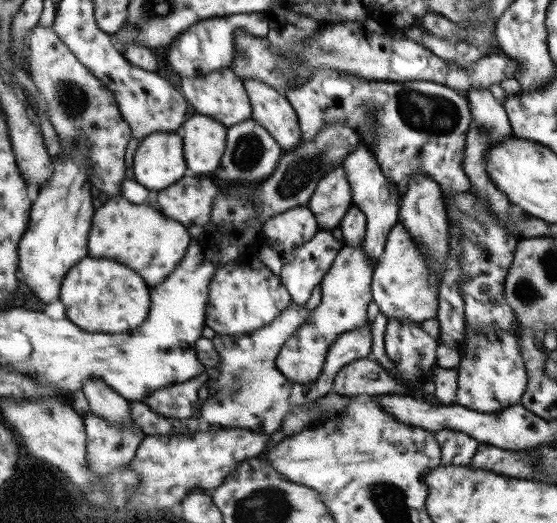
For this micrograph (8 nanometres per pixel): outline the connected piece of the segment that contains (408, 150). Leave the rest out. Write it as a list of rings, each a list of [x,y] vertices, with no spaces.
[[[316,68],[303,84],[288,86],[282,95],[296,114],[302,140],[314,138],[328,122],[338,122],[353,131],[358,130],[360,126],[369,125],[368,114],[371,111],[375,118],[376,135],[368,148],[376,158],[381,174],[394,184],[399,195],[406,191],[409,179],[416,174],[437,182],[443,193],[471,191],[472,185],[461,166],[465,131],[470,123],[469,107],[463,95],[452,88],[431,81],[365,81],[330,68]]]

